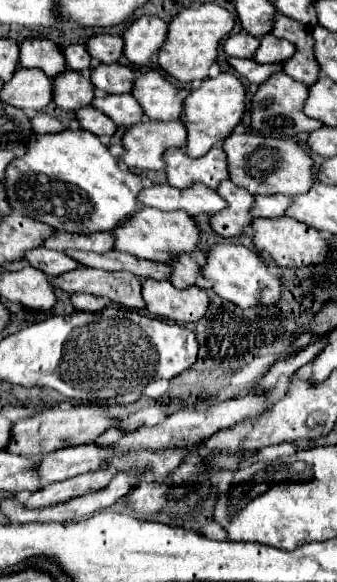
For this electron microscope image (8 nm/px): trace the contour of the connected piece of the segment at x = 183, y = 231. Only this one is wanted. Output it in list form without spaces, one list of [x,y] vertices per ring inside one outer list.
[[[141,208],[129,222],[113,230],[115,234],[115,250],[129,252],[137,258],[147,258],[147,260],[157,260],[157,262],[171,262],[173,258],[181,254],[191,254],[199,252],[199,242],[201,242],[201,232],[197,228],[197,222],[193,216],[185,214],[183,210],[177,212],[163,212],[157,208]]]

